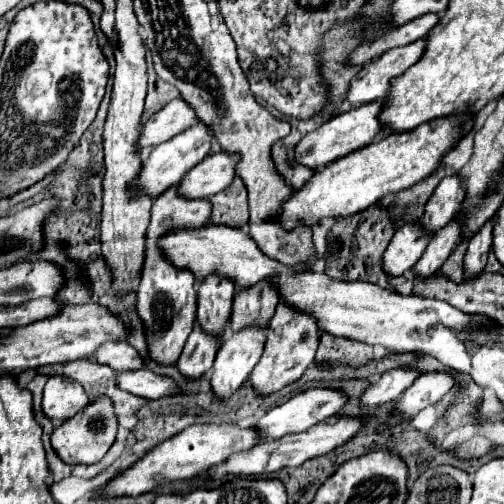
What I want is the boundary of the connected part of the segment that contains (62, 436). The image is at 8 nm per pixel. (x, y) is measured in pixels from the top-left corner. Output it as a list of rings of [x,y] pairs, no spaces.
[[[100,396],[100,400],[86,404],[84,410],[64,420],[52,432],[52,446],[66,464],[96,464],[104,458],[104,454],[114,444],[116,430],[118,430],[118,418],[114,412],[114,404],[112,400],[108,400],[108,396]]]

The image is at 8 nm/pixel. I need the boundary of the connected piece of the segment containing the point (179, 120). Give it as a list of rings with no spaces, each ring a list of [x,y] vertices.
[[[176,98],[176,100],[168,102],[160,112],[156,112],[148,122],[142,124],[138,148],[140,150],[154,148],[154,146],[170,140],[172,136],[184,132],[186,128],[190,128],[196,122],[198,122],[196,110],[184,98]]]

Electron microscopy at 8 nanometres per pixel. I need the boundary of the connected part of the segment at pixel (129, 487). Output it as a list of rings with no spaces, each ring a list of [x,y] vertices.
[[[196,424],[196,426],[188,426],[182,432],[178,432],[176,436],[172,436],[172,438],[164,440],[162,444],[154,446],[142,460],[138,460],[126,472],[116,476],[108,484],[106,496],[122,496],[122,494],[138,496],[142,492],[154,490],[154,488],[150,488],[154,482],[148,482],[148,478],[146,478],[150,474],[160,474],[162,476],[162,480],[156,482],[156,486],[164,484],[168,480],[182,480],[182,478],[192,478],[192,476],[204,474],[212,466],[228,460],[228,456],[232,456],[236,452],[246,452],[248,448],[254,448],[258,442],[262,442],[260,434],[252,426],[248,426],[248,428],[240,428],[238,424]]]

